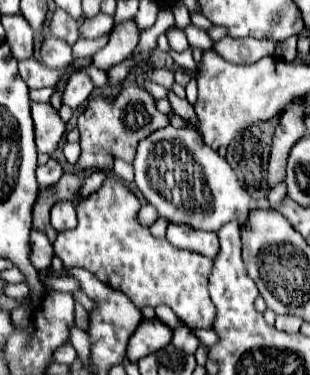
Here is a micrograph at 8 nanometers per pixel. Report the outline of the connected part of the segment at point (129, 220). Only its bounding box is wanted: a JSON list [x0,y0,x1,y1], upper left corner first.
[54,176,216,328]

